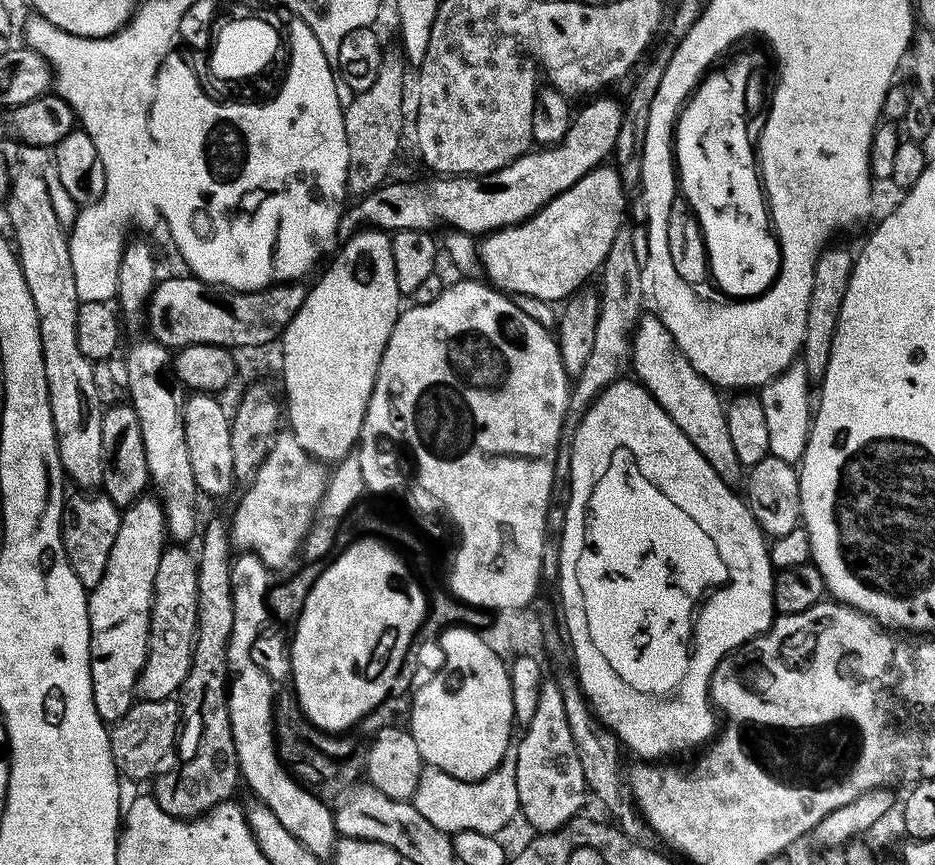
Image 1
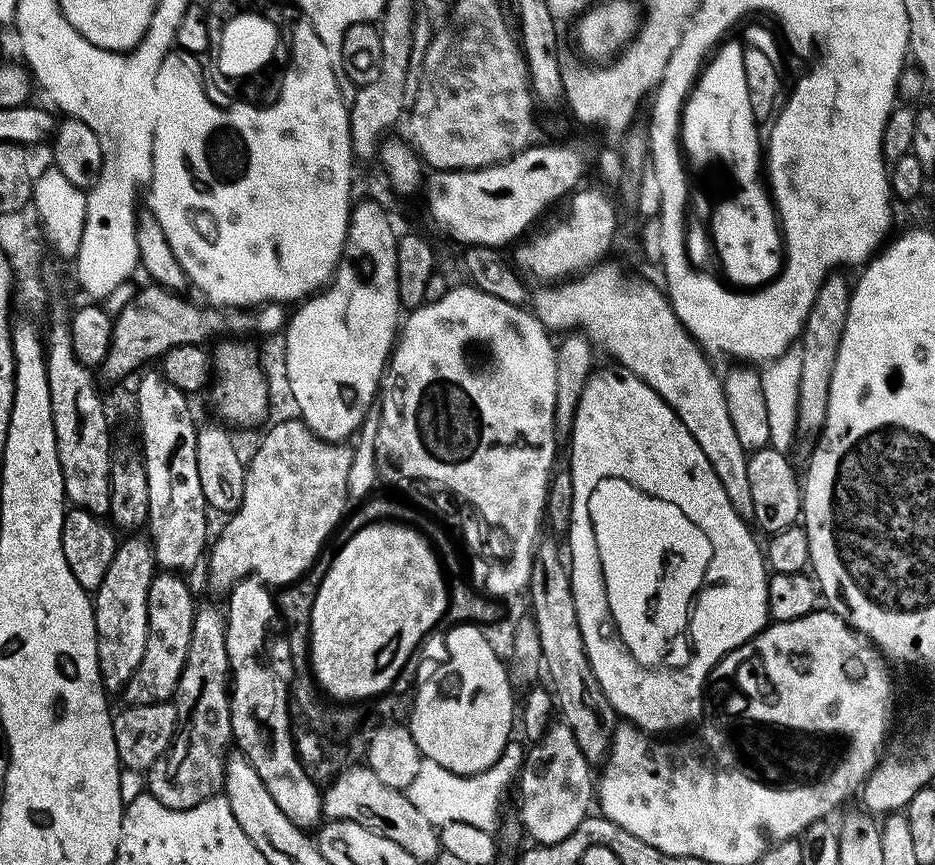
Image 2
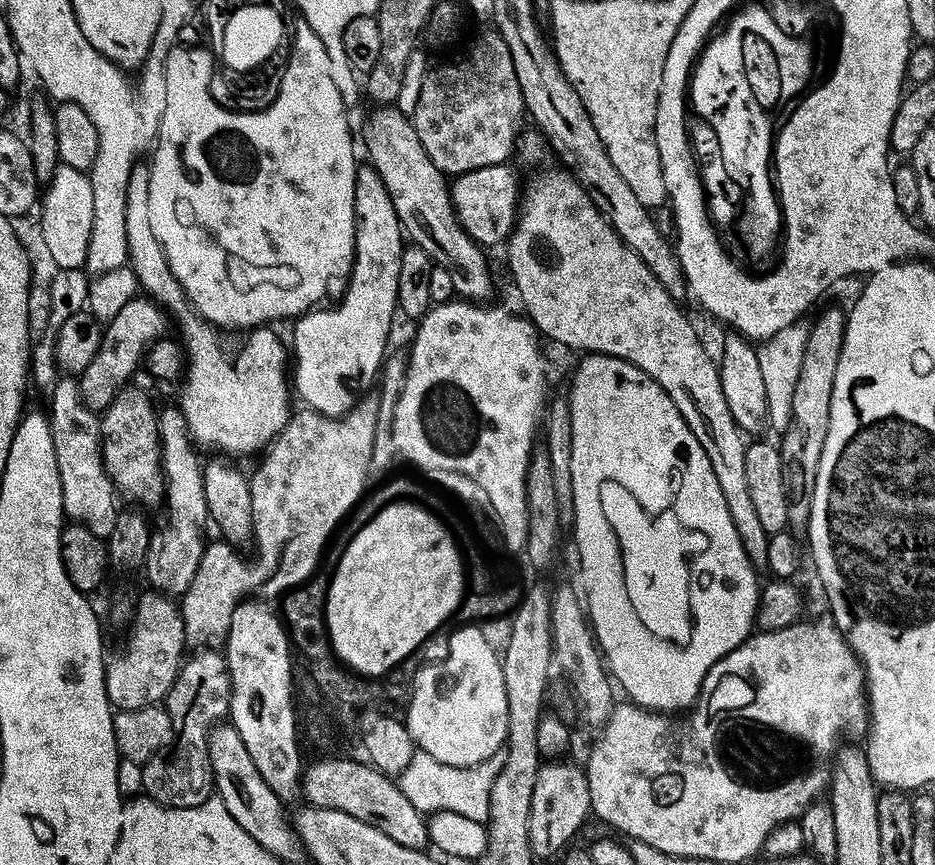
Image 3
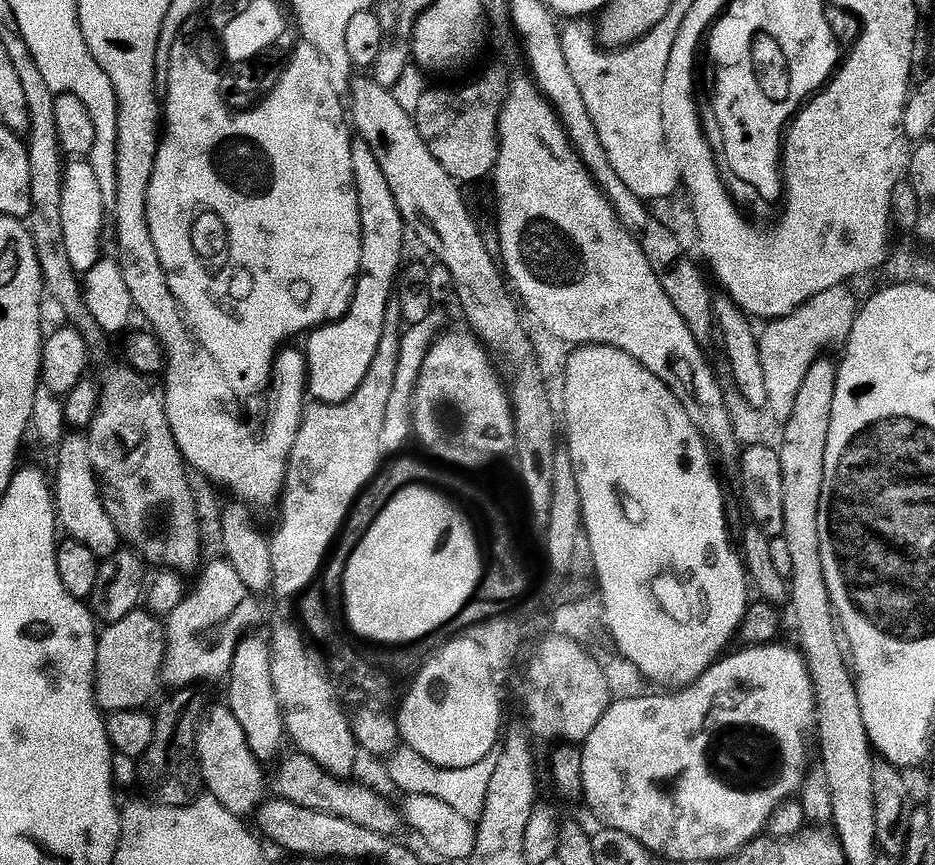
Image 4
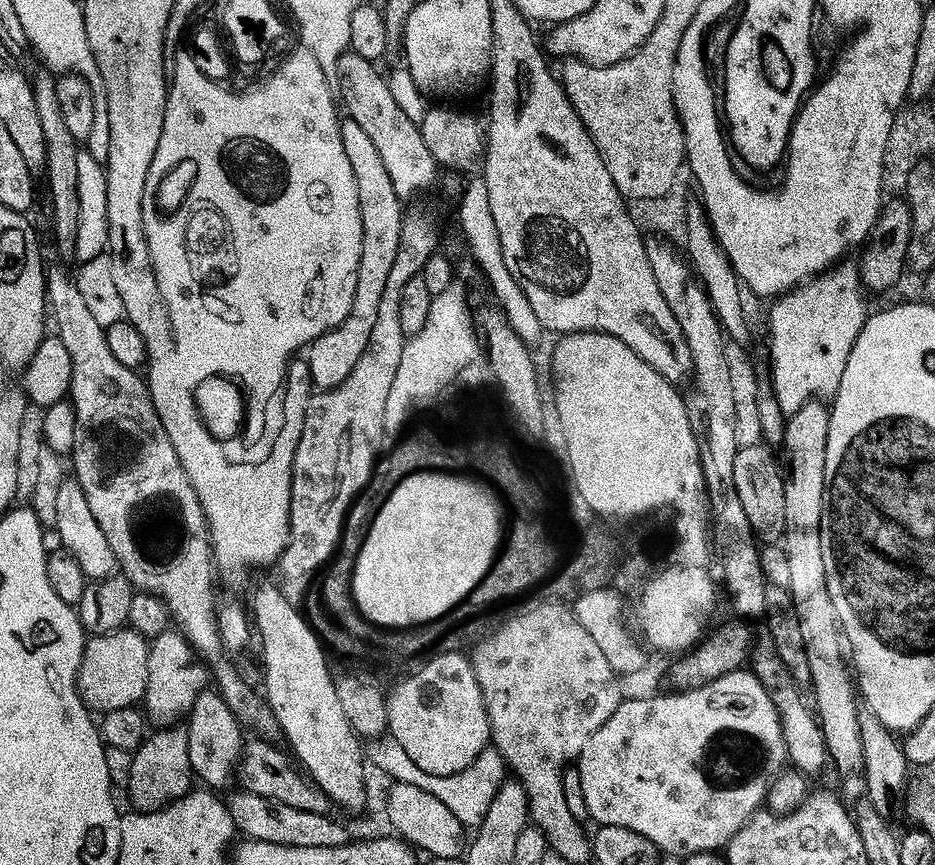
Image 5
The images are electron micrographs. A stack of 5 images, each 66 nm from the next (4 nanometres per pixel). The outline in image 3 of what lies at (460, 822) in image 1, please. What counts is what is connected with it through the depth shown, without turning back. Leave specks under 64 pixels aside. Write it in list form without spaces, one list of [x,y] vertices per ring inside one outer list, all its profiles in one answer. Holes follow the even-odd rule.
[[[413,751],[406,770],[402,770],[398,783],[402,794],[410,798],[410,802],[419,812],[453,812],[462,814],[462,818],[474,818],[474,822],[484,824],[490,814],[490,786],[494,786],[494,778],[498,778],[498,770],[504,765],[504,752],[495,752],[490,758],[478,762],[469,768],[446,766],[438,762],[438,758],[430,758],[430,754]]]

